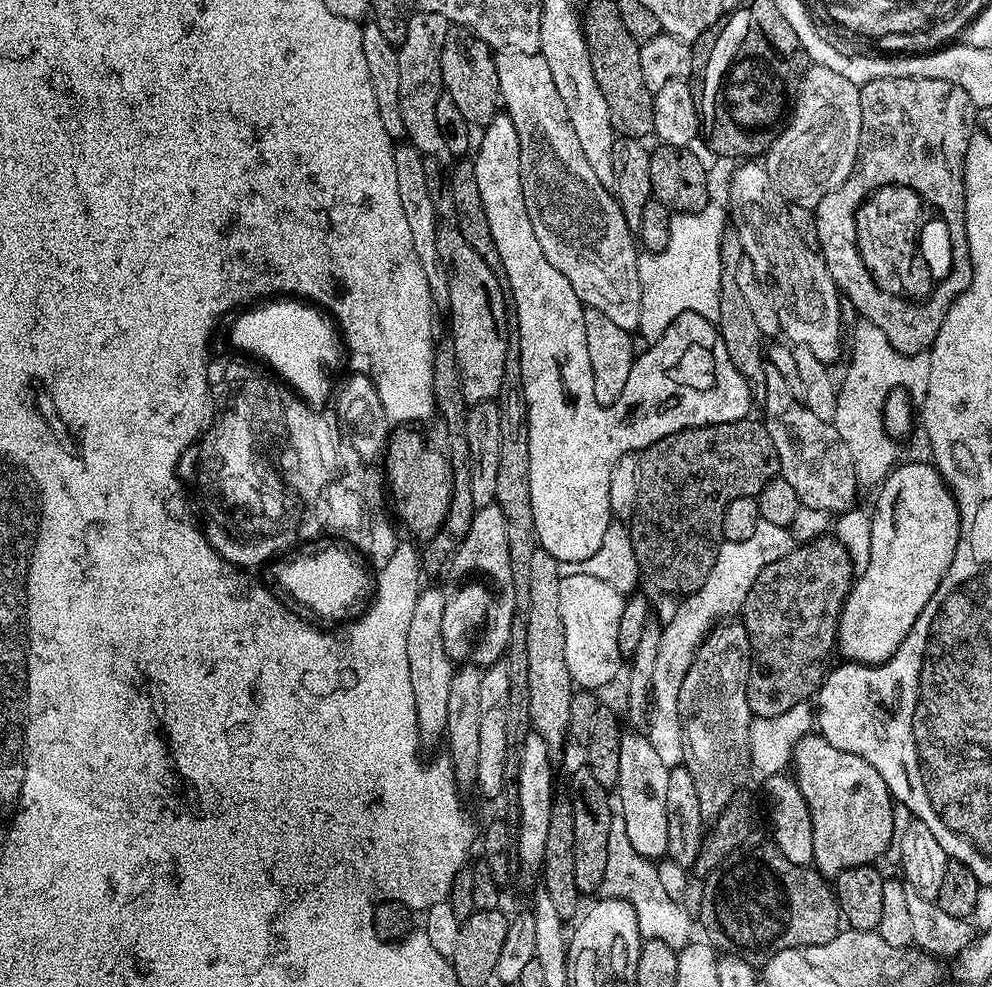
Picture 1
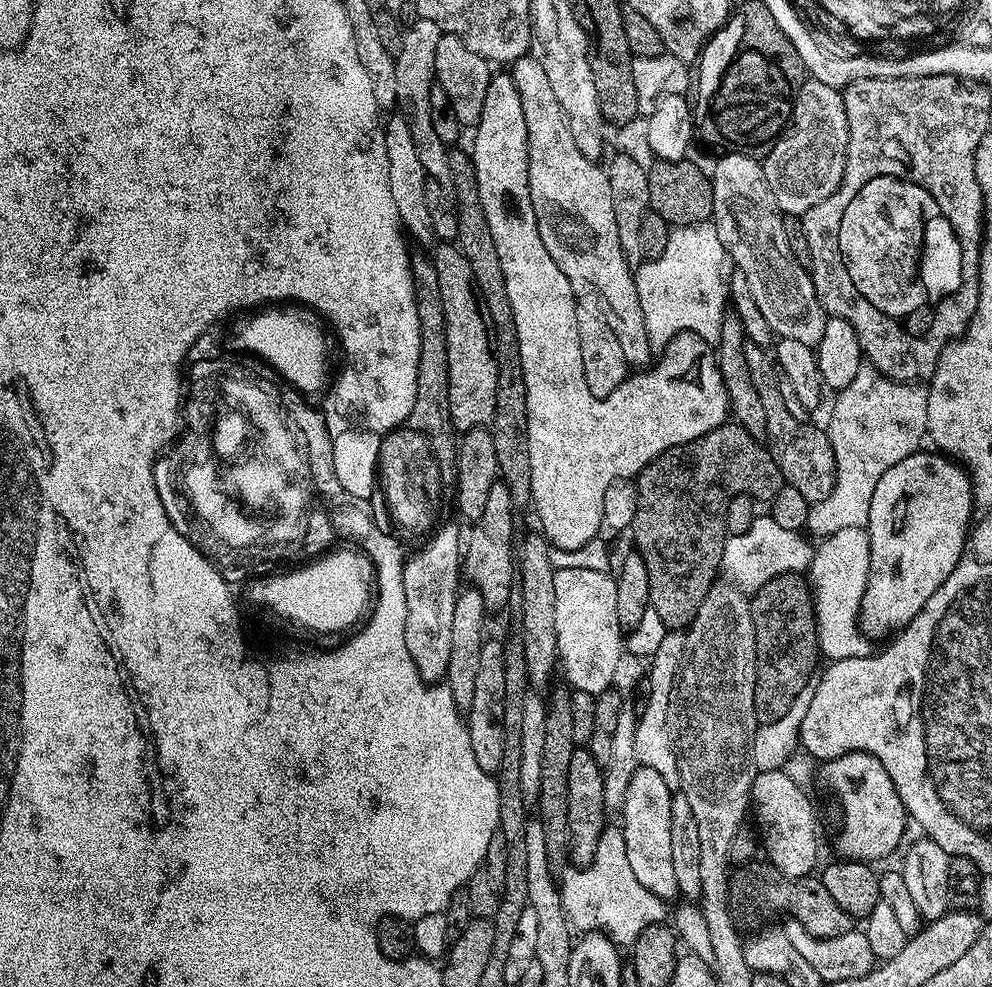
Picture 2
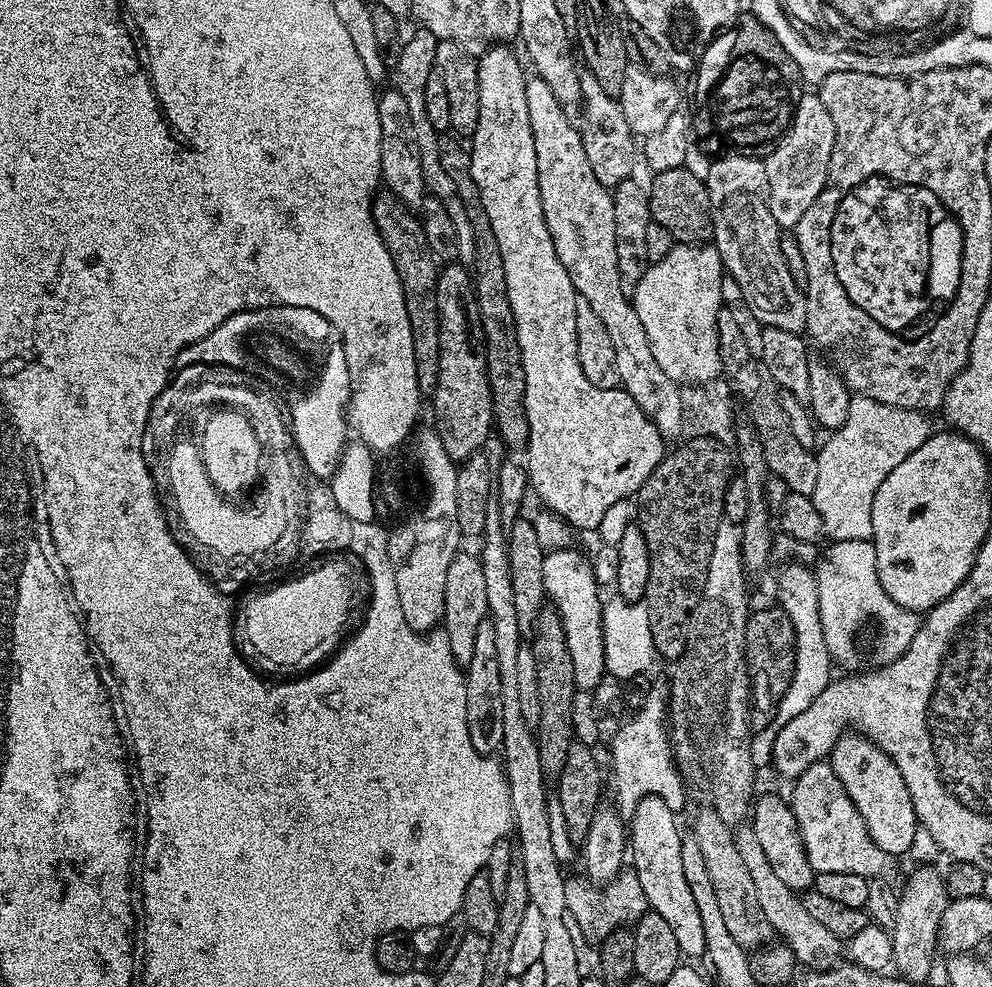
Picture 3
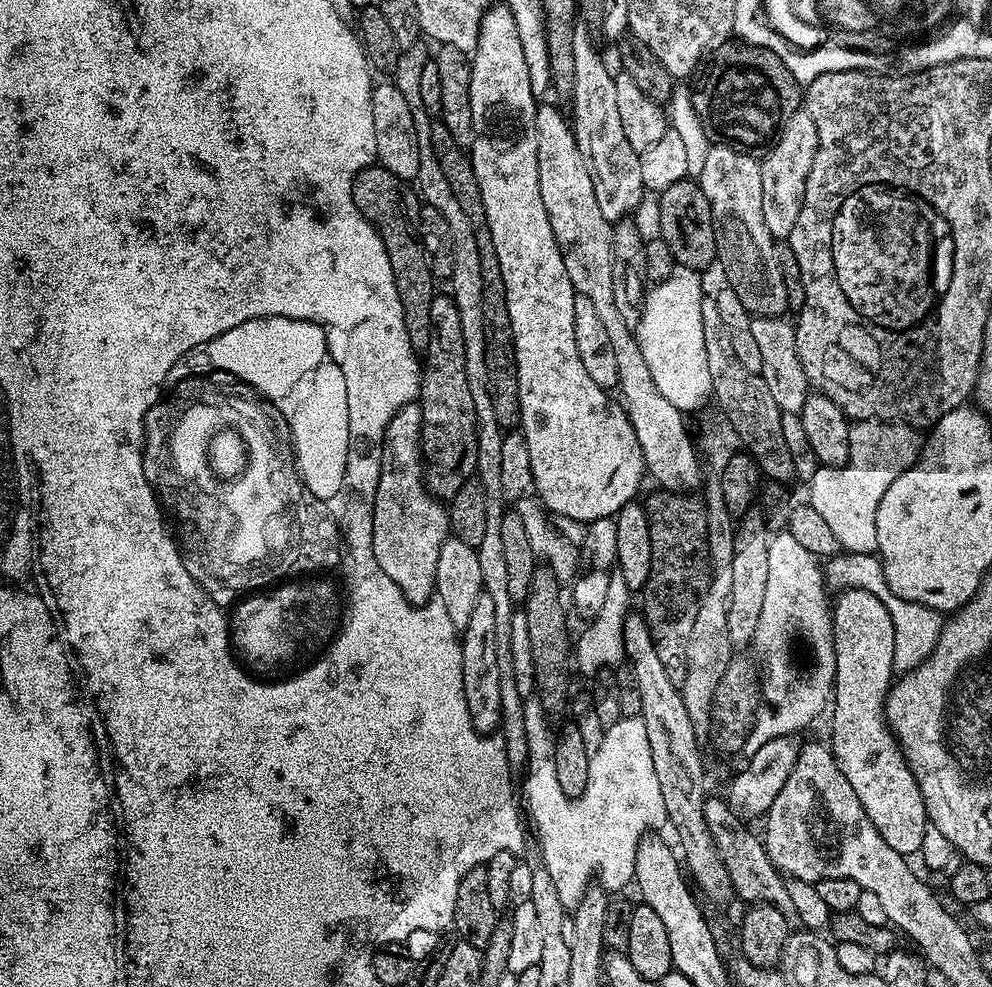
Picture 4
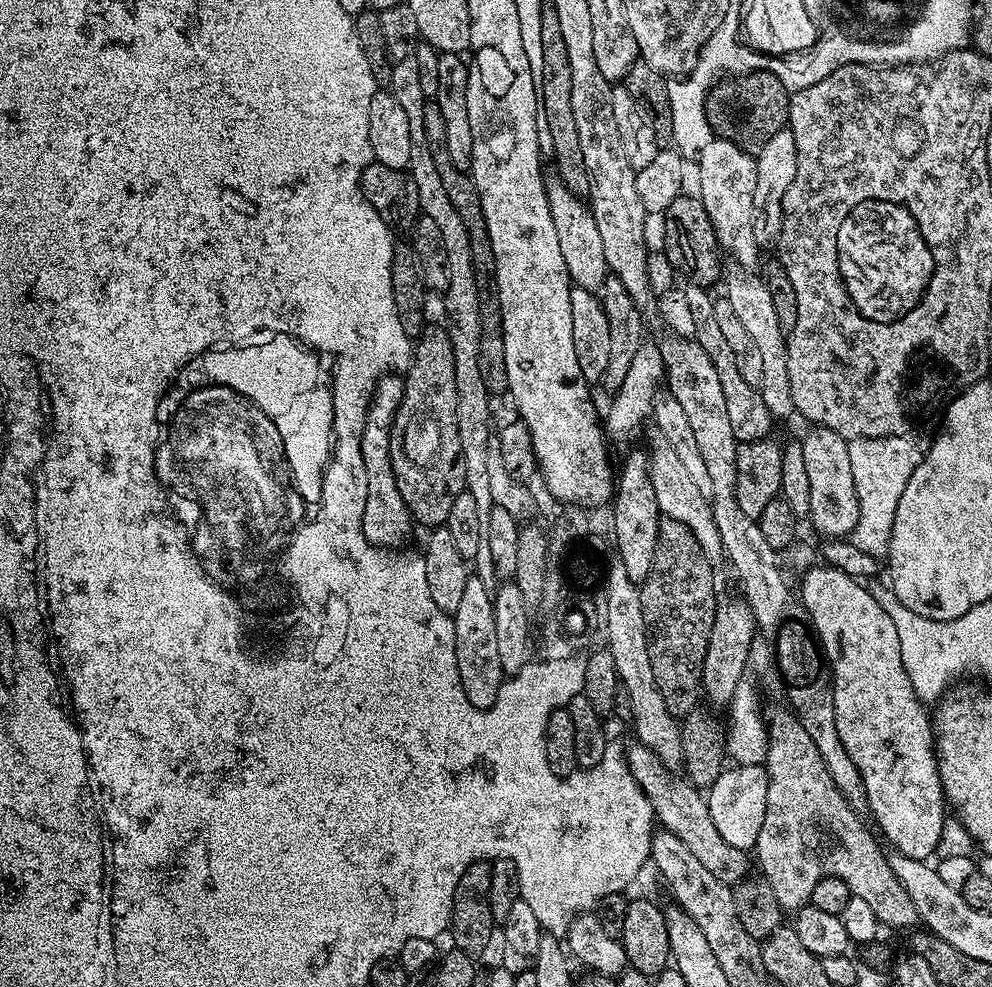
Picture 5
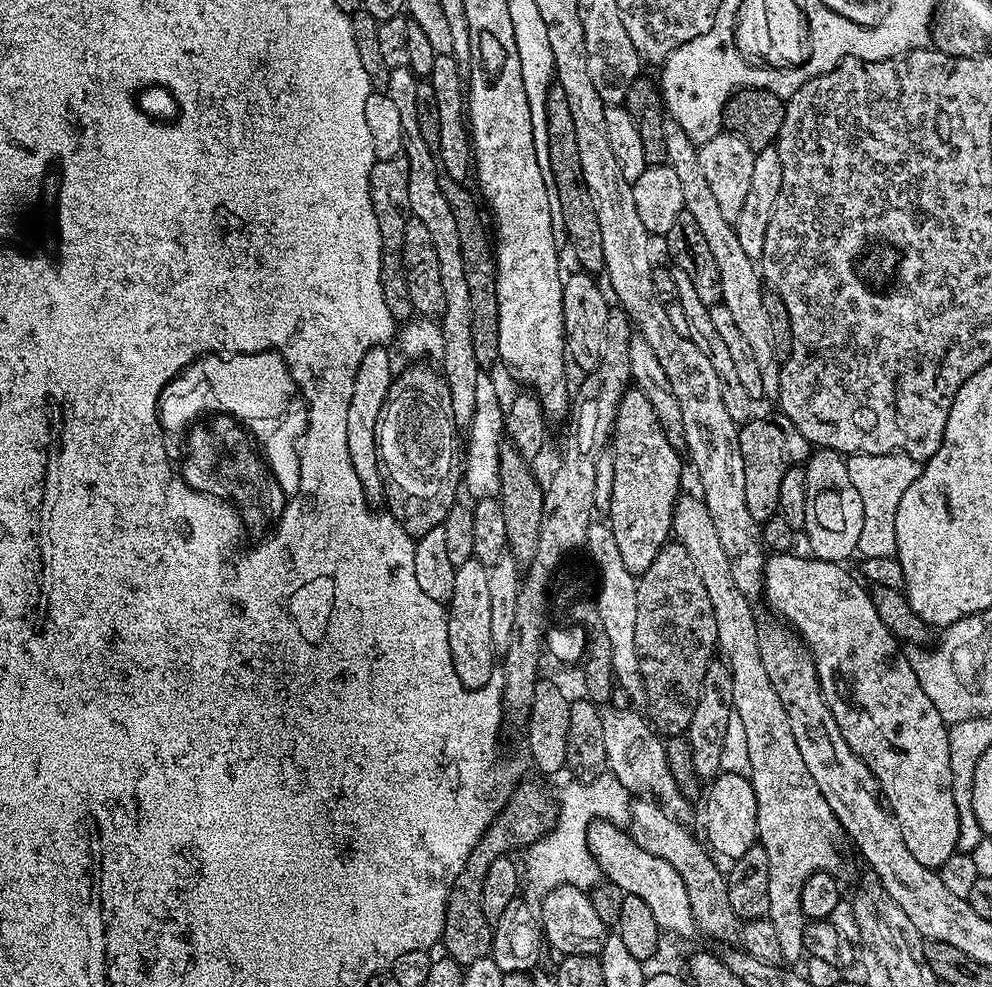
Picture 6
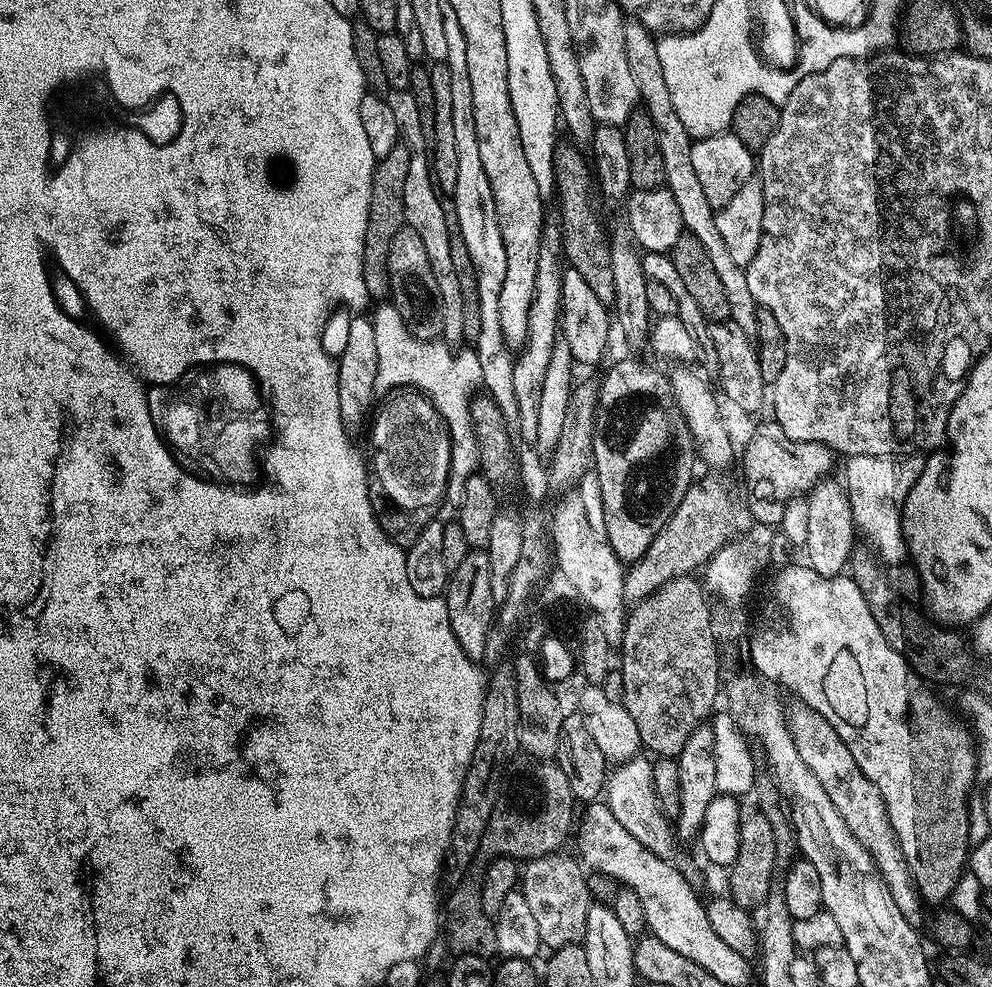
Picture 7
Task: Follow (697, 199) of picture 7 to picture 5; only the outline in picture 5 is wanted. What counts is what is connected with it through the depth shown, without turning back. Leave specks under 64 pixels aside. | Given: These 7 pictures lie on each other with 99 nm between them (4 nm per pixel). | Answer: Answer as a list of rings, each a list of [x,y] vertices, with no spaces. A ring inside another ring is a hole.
[[[735,262],[729,265],[722,276],[723,283],[728,283],[726,299],[734,309],[734,315],[742,321],[742,327],[750,333],[754,346],[758,346],[758,355],[762,358],[762,382],[759,387],[762,402],[766,402],[766,410],[770,410],[774,418],[793,415],[796,407],[794,394],[790,394],[790,369],[786,366],[788,342],[782,326],[778,326],[778,315],[770,298],[770,290],[760,276],[754,276],[756,274],[753,271]]]

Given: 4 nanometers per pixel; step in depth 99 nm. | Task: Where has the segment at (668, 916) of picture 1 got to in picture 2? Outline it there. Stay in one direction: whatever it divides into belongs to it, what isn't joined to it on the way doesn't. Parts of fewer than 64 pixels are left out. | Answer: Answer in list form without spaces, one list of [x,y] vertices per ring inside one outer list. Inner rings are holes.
[[[605,827],[594,862],[584,868],[567,867],[561,873],[559,886],[563,910],[575,931],[584,934],[602,931],[624,948],[630,948],[646,926],[663,923],[668,916],[665,901],[647,890],[631,869],[624,834],[619,827]]]

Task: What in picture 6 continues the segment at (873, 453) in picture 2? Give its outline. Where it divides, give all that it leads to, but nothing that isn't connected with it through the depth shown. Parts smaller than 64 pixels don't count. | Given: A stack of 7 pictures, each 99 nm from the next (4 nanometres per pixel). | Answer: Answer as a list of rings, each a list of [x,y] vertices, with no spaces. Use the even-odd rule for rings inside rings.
[[[861,452],[847,457],[850,479],[854,482],[862,498],[863,519],[862,534],[858,537],[856,552],[863,558],[886,558],[896,554],[896,531],[894,518],[898,514],[898,502],[902,494],[910,490],[912,483],[920,477],[921,461],[903,452],[890,454],[862,454]]]

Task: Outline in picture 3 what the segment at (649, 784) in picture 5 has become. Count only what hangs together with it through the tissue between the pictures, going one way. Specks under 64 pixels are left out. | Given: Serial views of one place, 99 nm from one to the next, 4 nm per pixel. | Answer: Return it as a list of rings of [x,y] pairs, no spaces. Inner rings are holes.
[[[750,826],[737,827],[735,829],[735,832],[734,832],[734,839],[735,839],[735,842],[736,842],[736,849],[738,850],[738,854],[742,858],[742,866],[746,866],[746,871],[750,873],[750,878],[754,882],[754,894],[758,894],[758,906],[762,910],[762,914],[766,918],[766,922],[768,923],[768,925],[770,925],[772,927],[773,933],[775,933],[775,935],[777,937],[779,937],[779,939],[781,941],[783,941],[783,943],[788,945],[788,948],[790,949],[790,951],[793,954],[795,954],[797,961],[799,961],[799,963],[801,965],[804,965],[804,964],[807,965],[806,966],[807,969],[810,969],[810,970],[823,970],[825,968],[835,968],[836,965],[841,963],[841,960],[842,960],[842,956],[840,956],[840,948],[841,948],[841,952],[842,952],[842,942],[841,942],[841,940],[839,938],[837,938],[835,936],[835,934],[833,934],[833,932],[831,932],[830,930],[826,930],[826,926],[822,926],[820,923],[818,923],[818,921],[816,921],[814,919],[813,916],[811,916],[811,914],[809,914],[809,912],[806,911],[806,906],[804,905],[804,901],[803,901],[803,899],[801,899],[801,897],[799,895],[797,895],[797,893],[793,892],[792,889],[785,888],[785,887],[783,887],[781,889],[781,891],[780,891],[780,886],[777,883],[778,874],[774,874],[774,870],[770,866],[770,862],[766,862],[766,850],[762,850],[762,845],[760,845],[758,843],[758,834],[754,834],[754,830],[752,829],[752,827],[750,827]],[[778,891],[780,891],[783,894],[783,896],[787,898],[790,906],[784,906],[784,905],[781,904],[782,900],[780,898],[780,894],[779,894]]]

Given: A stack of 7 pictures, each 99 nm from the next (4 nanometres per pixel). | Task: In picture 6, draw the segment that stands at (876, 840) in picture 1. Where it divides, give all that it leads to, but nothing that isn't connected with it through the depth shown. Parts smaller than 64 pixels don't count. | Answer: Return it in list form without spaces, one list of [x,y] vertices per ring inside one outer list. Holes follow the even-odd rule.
[[[782,552],[769,555],[765,559],[763,599],[768,600],[769,606],[777,612],[773,612],[777,617],[783,618],[795,629],[799,639],[803,640],[807,644],[809,651],[812,652],[816,670],[820,673],[824,701],[830,706],[830,710],[834,714],[834,722],[838,722],[838,730],[842,730],[842,738],[846,738],[850,750],[854,750],[854,754],[858,754],[858,758],[862,758],[864,765],[872,771],[872,777],[876,779],[876,787],[883,803],[888,811],[892,813],[896,825],[902,830],[902,842],[906,842],[906,850],[910,850],[910,854],[914,854],[914,858],[918,858],[918,862],[922,862],[924,868],[938,870],[957,851],[956,843],[959,838],[960,820],[951,793],[949,725],[944,722],[942,715],[938,714],[938,710],[934,708],[934,704],[930,702],[925,691],[922,690],[922,686],[919,685],[918,678],[915,677],[915,672],[911,668],[909,657],[905,653],[900,653],[900,648],[902,649],[901,641],[897,640],[890,630],[886,630],[882,618],[878,618],[878,610],[874,610],[874,602],[869,589],[855,575],[852,577],[844,569],[846,567],[843,563],[817,560],[808,554],[804,554],[804,556],[796,555],[792,552]]]

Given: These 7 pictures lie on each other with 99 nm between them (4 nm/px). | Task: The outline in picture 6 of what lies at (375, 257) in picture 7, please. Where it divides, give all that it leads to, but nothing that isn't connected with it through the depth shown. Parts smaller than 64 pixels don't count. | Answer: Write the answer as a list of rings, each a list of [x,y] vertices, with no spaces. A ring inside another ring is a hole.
[[[401,154],[394,158],[377,160],[376,165],[370,170],[370,178],[372,179],[373,200],[380,216],[379,226],[381,226],[384,237],[388,239],[388,247],[385,249],[389,256],[383,256],[383,263],[380,265],[380,287],[392,317],[398,322],[407,322],[412,320],[414,316],[410,277],[404,271],[404,259],[400,249],[394,244],[399,239],[402,220],[412,216],[410,202],[408,201],[408,195],[410,194],[410,162],[407,155]]]

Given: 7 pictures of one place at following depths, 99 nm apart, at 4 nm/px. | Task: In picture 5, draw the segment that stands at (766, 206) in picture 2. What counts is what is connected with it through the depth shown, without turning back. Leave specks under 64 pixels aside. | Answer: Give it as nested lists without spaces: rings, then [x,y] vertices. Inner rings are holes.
[[[712,138],[706,150],[698,157],[700,164],[700,192],[698,199],[704,203],[706,214],[714,226],[716,243],[742,268],[755,269],[760,260],[762,245],[754,238],[754,182],[756,181],[756,156],[744,152],[734,142]]]

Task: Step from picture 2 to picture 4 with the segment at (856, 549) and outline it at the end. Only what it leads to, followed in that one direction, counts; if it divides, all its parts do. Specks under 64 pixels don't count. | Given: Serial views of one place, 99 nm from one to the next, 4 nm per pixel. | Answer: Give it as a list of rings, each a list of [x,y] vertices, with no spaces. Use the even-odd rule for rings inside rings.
[[[857,552],[839,553],[825,563],[824,573],[825,583],[831,591],[866,590],[868,594],[873,594],[874,597],[878,598],[882,606],[885,606],[886,610],[889,611],[891,621],[894,623],[894,662],[892,665],[897,673],[911,672],[936,648],[937,640],[946,623],[943,613],[898,598],[886,582],[885,570],[877,555],[864,555]]]

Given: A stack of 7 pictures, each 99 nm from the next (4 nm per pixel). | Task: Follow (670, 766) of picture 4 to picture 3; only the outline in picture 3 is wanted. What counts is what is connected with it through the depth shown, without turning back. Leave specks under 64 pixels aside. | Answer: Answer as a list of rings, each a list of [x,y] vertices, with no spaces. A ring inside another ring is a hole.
[[[704,806],[701,809],[692,824],[691,835],[702,850],[702,862],[706,862],[706,874],[710,874],[710,883],[714,886],[714,895],[722,918],[730,934],[734,934],[734,942],[738,942],[746,950],[755,950],[773,935],[772,927],[768,925],[758,906],[754,882],[750,873],[746,871],[746,866],[742,866],[733,831],[729,825],[722,822],[722,818],[718,818],[718,814],[712,808]]]

